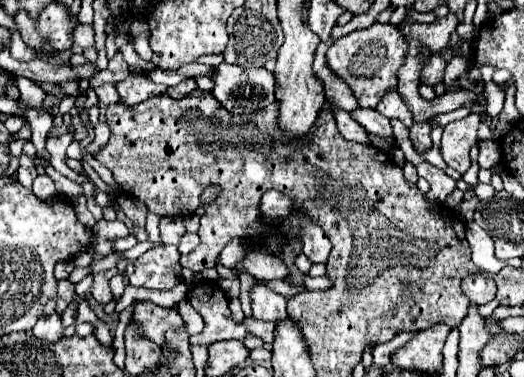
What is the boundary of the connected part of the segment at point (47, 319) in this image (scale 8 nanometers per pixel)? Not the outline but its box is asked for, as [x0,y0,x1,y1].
[32,312,64,342]

